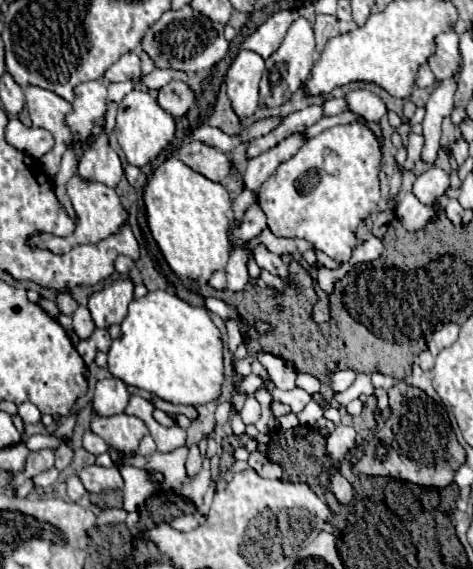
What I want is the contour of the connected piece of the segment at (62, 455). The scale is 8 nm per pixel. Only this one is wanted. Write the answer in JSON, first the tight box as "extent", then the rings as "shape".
{"extent":[56,444,74,470],"shape":[[[62,444],[60,448],[56,448],[56,468],[58,470],[64,470],[70,462],[72,462],[72,458],[74,458],[74,450],[72,450],[72,446],[70,444]]]}

